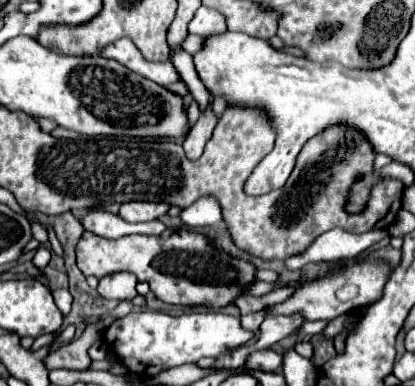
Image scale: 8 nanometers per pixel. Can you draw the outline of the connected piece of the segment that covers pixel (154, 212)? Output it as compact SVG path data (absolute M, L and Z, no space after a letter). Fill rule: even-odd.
M131 201L123 203L119 215L129 221L129 223L139 223L139 221L153 221L161 215L165 215L169 205L165 203L149 203L149 201Z

